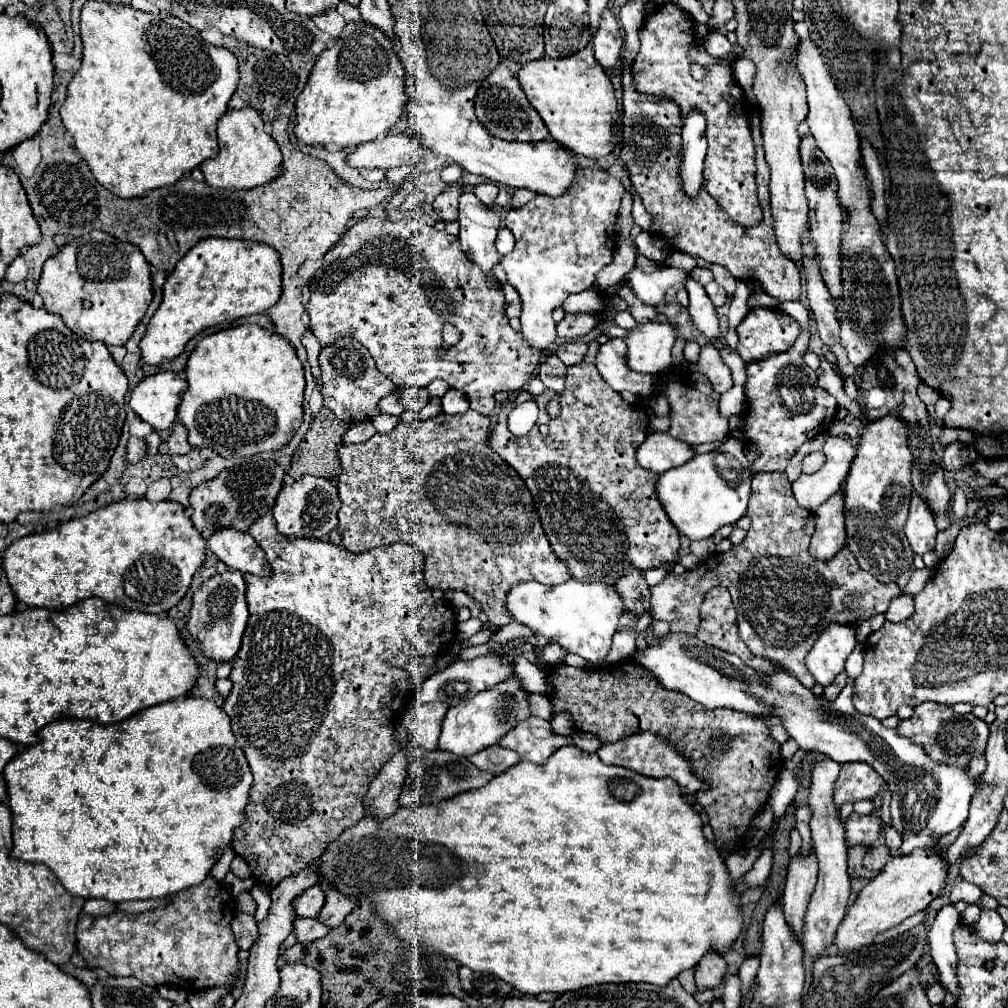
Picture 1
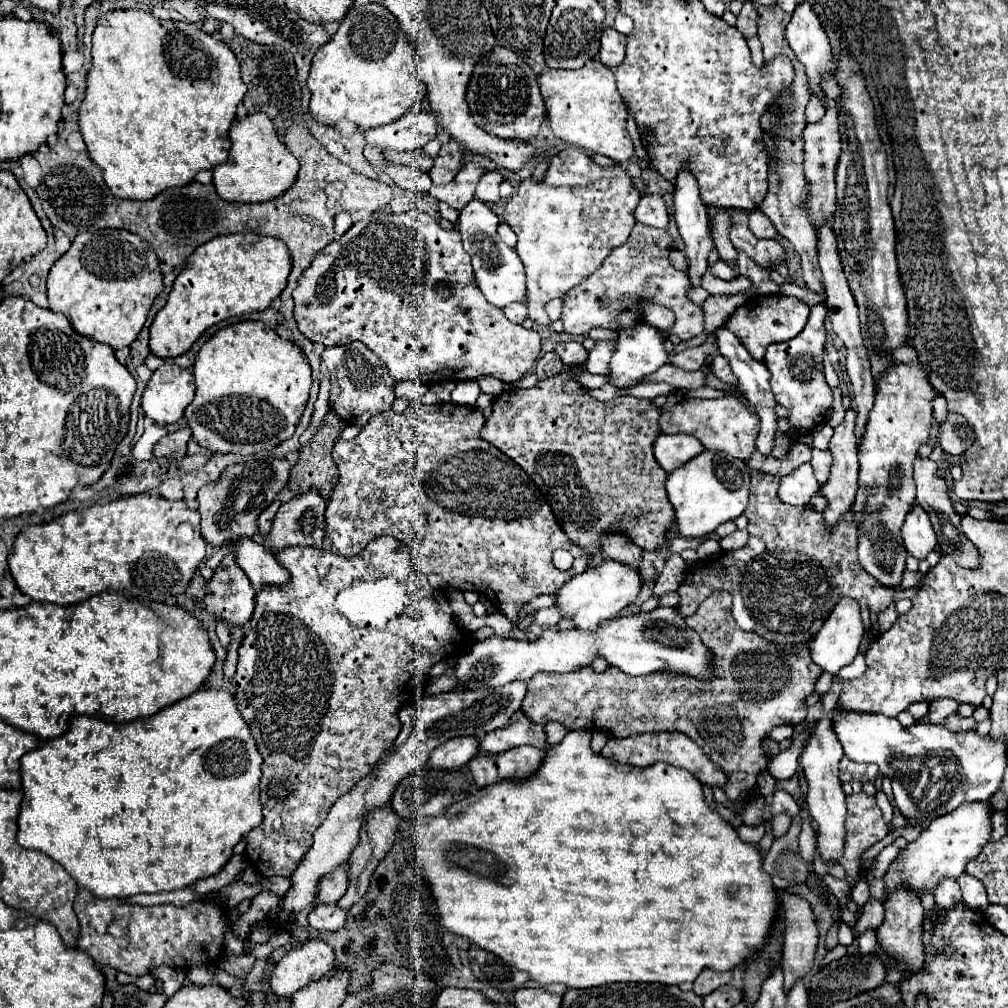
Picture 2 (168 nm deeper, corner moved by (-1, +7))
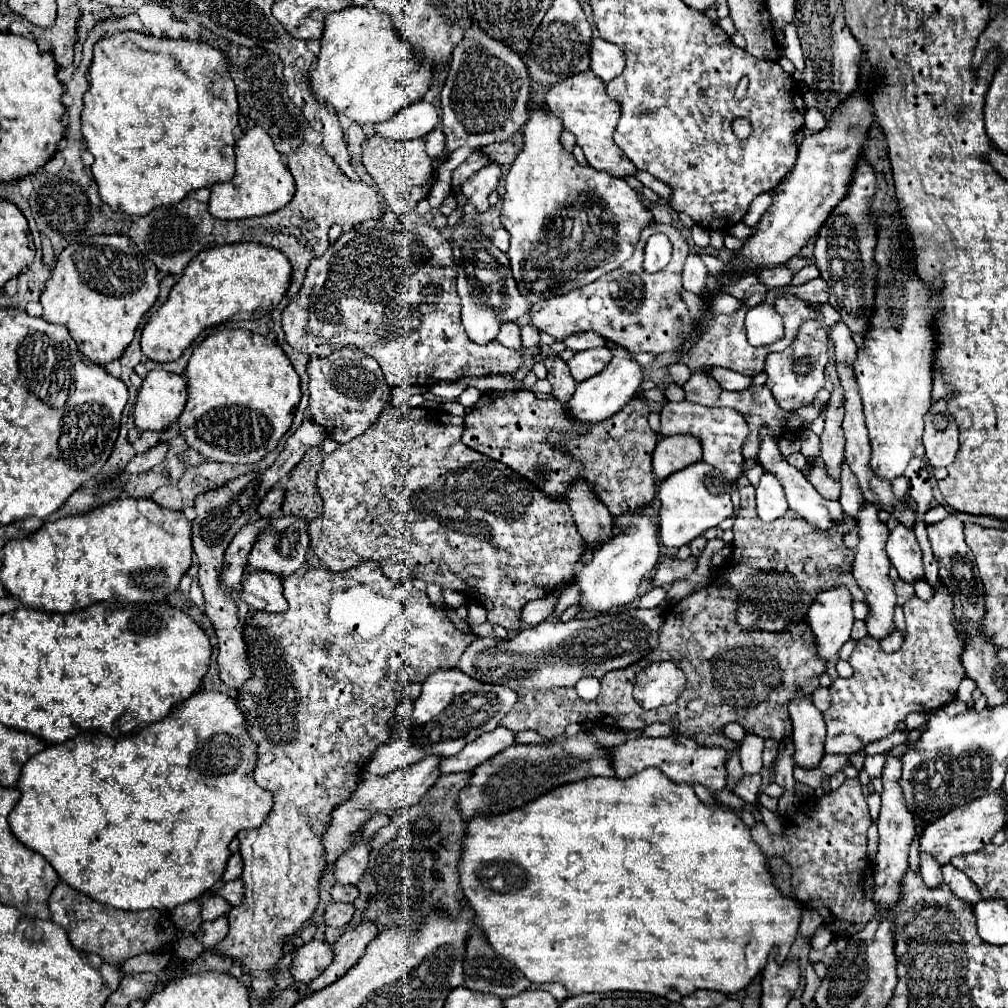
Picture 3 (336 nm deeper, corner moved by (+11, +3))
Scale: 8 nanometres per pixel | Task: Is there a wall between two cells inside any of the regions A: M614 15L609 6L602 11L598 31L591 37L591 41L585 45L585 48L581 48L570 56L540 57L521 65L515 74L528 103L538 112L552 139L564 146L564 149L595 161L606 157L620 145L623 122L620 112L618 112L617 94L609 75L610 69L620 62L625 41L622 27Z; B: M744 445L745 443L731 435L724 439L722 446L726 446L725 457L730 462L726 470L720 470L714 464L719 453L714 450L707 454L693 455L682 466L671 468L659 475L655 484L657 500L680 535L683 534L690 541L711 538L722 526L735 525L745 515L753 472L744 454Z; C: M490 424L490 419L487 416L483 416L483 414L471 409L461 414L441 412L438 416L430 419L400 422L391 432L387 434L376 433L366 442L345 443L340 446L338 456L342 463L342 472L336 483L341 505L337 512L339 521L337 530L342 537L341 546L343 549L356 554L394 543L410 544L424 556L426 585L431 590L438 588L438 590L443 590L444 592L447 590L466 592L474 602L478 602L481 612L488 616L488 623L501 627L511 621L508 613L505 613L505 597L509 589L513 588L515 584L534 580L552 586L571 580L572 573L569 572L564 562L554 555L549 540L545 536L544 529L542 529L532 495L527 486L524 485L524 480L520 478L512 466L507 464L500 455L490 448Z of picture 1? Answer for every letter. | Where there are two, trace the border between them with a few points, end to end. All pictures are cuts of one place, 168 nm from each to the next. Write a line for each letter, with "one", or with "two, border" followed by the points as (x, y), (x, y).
A: two, border (590, 41), (593, 56), (608, 71)
B: one
C: one

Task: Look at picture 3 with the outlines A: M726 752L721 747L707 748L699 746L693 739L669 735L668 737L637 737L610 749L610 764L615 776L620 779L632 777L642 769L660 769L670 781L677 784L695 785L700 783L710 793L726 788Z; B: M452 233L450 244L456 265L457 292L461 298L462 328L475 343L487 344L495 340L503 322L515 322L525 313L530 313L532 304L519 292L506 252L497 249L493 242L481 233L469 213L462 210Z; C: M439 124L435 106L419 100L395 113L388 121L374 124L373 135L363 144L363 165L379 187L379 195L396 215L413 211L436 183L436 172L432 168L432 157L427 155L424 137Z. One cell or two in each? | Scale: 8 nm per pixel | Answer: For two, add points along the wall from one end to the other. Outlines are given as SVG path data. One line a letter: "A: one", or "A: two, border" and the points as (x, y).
A: one
B: one
C: two, border (373, 134), (389, 140), (423, 139)

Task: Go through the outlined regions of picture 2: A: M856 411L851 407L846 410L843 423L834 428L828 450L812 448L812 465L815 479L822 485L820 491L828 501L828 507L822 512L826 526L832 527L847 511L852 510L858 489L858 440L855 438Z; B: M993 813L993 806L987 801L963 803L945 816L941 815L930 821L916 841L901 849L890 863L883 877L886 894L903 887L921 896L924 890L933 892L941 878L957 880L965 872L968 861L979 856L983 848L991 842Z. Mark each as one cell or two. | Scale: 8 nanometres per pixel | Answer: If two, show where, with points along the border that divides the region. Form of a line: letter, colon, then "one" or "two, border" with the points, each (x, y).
A: two, border (828, 449), (831, 464), (828, 478), (823, 485)
B: one

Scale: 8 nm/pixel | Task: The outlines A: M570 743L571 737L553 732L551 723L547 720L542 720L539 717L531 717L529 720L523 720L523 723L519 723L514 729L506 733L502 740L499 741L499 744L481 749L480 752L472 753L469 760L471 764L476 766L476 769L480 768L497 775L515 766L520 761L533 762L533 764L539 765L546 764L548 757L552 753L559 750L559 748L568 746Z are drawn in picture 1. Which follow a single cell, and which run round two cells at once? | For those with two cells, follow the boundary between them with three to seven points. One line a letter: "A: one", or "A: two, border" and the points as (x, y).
A: two, border (498, 745), (513, 750), (521, 760)

